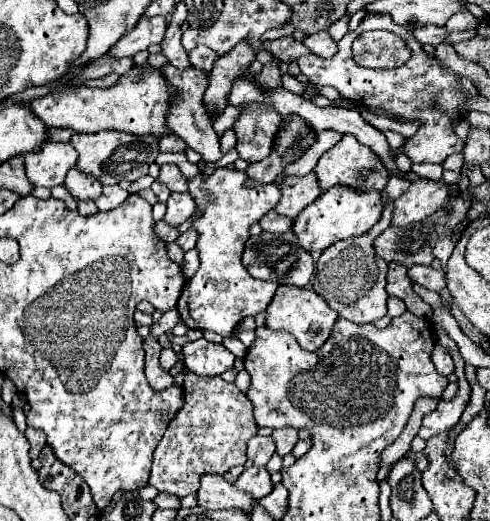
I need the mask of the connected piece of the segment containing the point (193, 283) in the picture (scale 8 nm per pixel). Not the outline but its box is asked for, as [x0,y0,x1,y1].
[178,167,280,337]

